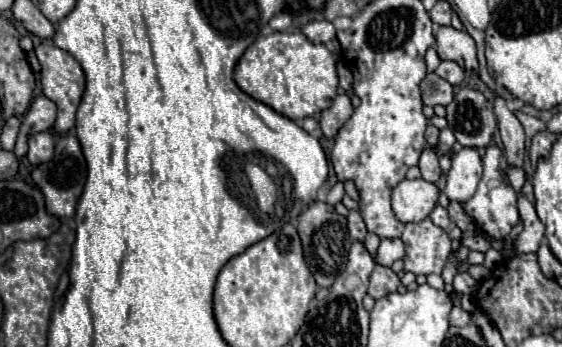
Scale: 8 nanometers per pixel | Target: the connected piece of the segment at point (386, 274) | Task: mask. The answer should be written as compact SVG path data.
M376 265L372 275L370 275L370 285L368 285L368 295L372 295L374 299L380 299L388 293L394 293L398 289L400 281L398 275L390 269L390 267L382 267Z

